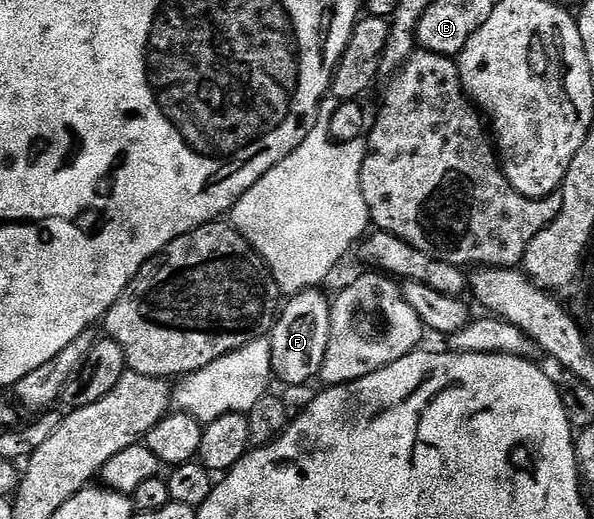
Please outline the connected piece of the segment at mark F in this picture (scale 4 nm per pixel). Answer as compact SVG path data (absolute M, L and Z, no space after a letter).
M322 289L303 290L282 307L269 331L273 352L273 374L284 387L308 385L318 379L319 369L325 360L325 348L329 348L331 327L331 302L322 294Z

